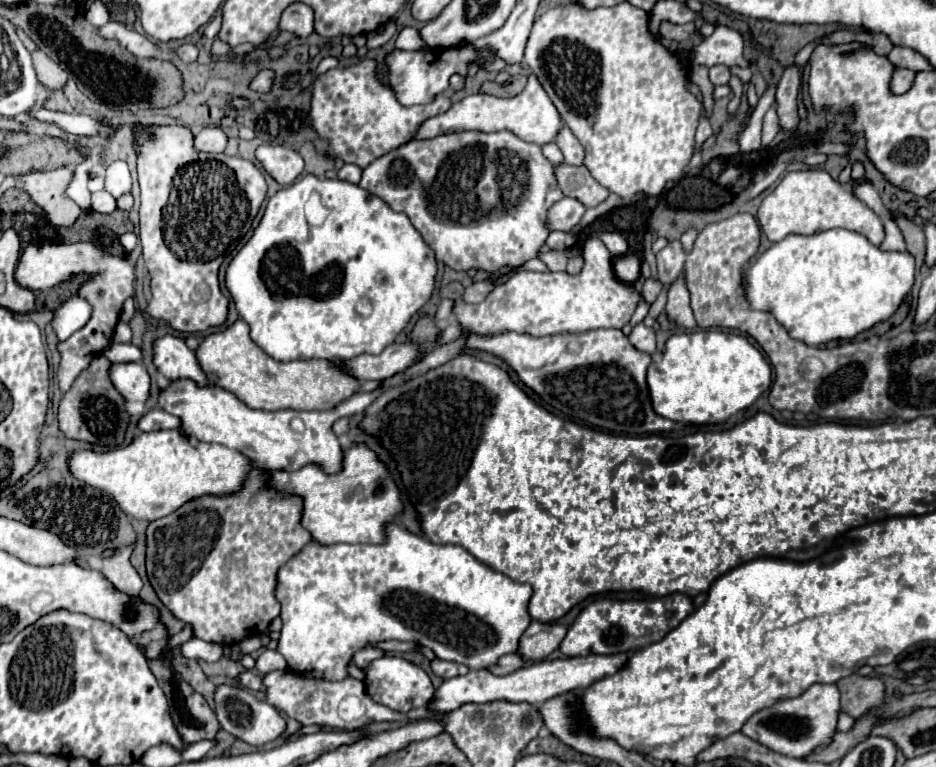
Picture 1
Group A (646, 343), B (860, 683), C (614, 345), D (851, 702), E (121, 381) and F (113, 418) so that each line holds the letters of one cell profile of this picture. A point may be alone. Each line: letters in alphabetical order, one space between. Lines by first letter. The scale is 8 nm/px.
A
B D
C
E
F

